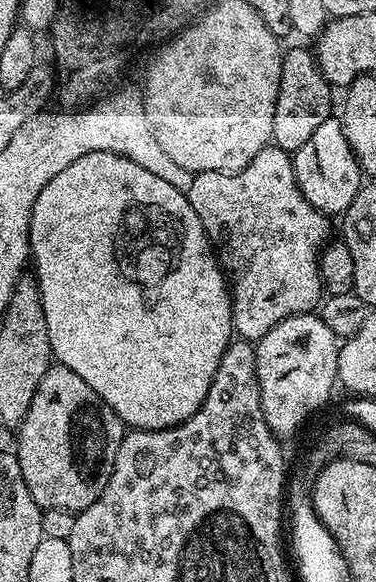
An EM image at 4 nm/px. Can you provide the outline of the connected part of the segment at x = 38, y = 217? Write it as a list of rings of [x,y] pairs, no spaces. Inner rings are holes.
[[[89,151],[79,157],[79,161],[71,161],[63,173],[51,177],[51,181],[43,185],[43,193],[39,193],[31,213],[29,254],[43,301],[43,313],[47,317],[47,333],[54,360],[60,366],[71,369],[71,373],[79,373],[79,377],[83,377],[83,381],[87,381],[97,396],[121,418],[126,428],[139,431],[167,429],[187,421],[187,417],[201,408],[207,397],[207,389],[211,389],[215,369],[219,369],[223,353],[235,339],[233,297],[215,248],[199,221],[199,213],[191,209],[186,192],[175,189],[175,185],[163,181],[163,177],[155,177],[155,173],[143,169],[143,165],[135,165],[135,161],[127,157],[110,151]]]

